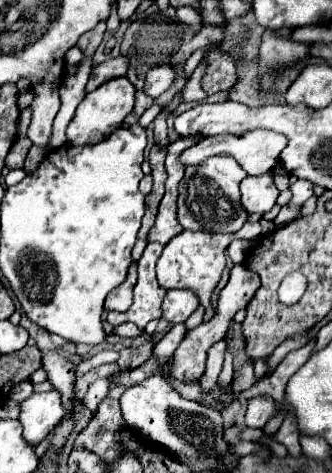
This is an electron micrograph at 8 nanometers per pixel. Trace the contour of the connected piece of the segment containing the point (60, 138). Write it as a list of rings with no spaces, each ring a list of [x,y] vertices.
[[[92,57],[80,65],[76,75],[64,79],[64,83],[60,85],[62,107],[54,119],[54,129],[52,129],[52,145],[54,147],[66,145],[66,127],[72,121],[78,105],[86,97],[86,83],[90,77],[90,69],[92,69]]]

